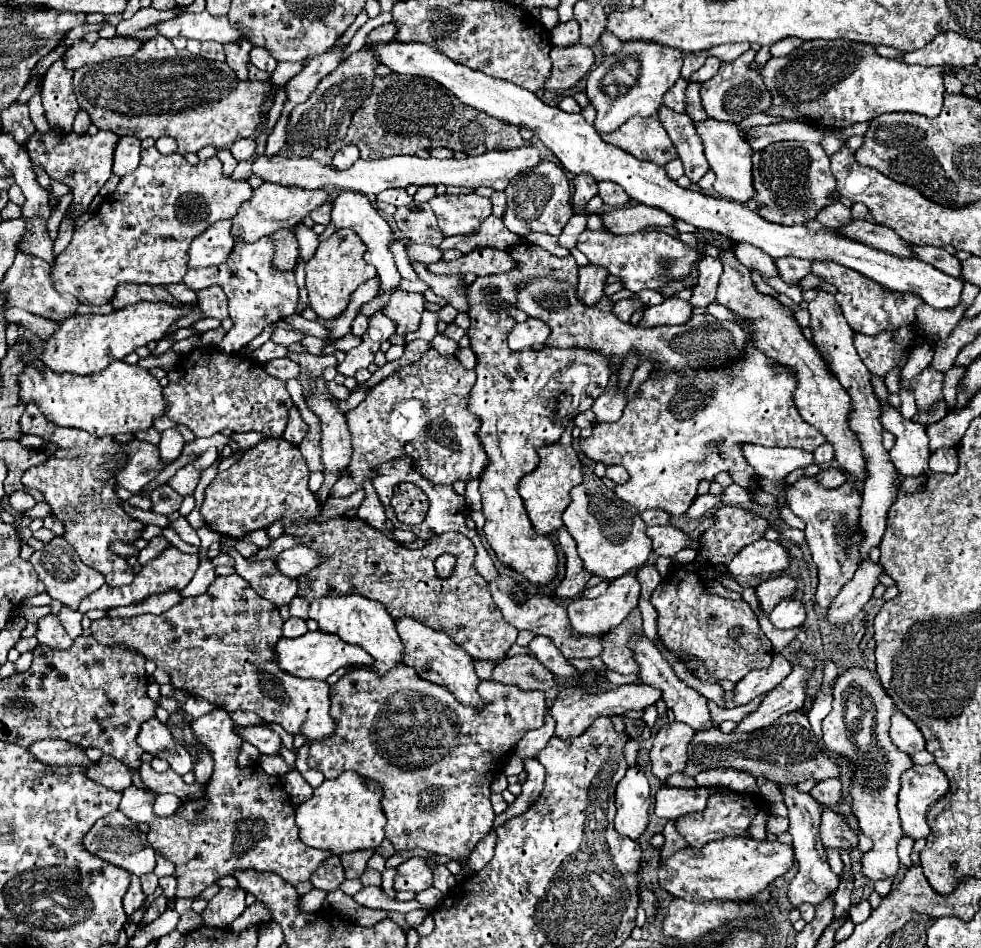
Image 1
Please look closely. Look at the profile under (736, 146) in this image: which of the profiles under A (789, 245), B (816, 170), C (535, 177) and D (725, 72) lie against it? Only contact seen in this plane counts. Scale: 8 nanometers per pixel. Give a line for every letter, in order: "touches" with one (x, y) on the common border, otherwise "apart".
A: touches (731, 200)
B: touches (753, 178)
C: apart
D: touches (722, 120)

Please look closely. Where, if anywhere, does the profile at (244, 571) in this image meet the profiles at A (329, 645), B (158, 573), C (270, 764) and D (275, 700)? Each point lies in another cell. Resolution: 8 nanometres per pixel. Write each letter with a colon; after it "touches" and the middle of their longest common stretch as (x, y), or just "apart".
A: apart
B: apart
C: apart
D: touches (255, 591)

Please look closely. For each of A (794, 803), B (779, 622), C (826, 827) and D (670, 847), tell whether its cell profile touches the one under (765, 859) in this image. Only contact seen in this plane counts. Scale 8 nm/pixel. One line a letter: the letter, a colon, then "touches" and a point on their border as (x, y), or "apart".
A: touches (794, 854)
B: apart
C: apart
D: touches (674, 854)

